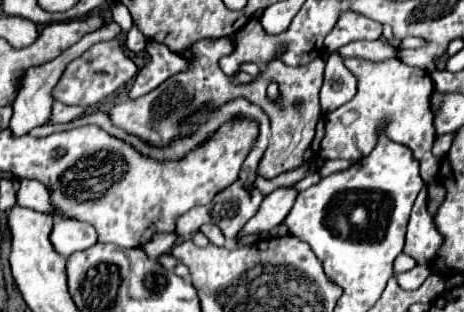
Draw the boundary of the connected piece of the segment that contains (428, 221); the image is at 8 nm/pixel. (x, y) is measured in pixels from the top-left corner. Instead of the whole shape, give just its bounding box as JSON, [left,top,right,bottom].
[404,185,444,263]

